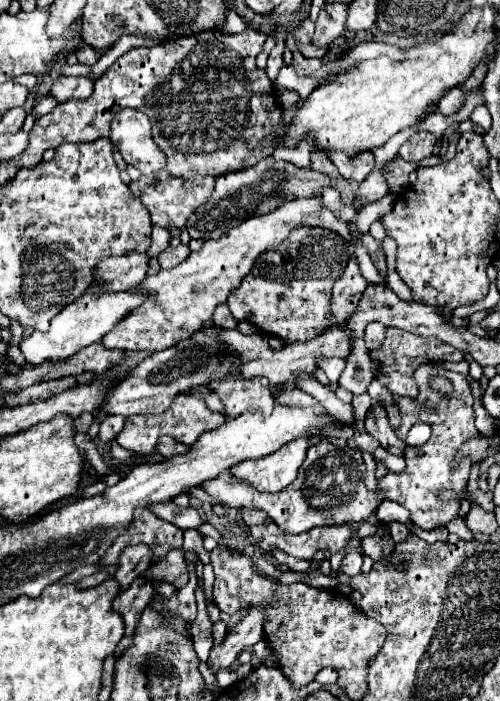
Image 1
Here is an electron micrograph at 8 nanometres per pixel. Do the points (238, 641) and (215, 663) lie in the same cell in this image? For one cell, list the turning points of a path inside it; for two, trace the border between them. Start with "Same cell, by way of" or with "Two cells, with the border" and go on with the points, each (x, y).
Same cell, by way of (228, 645)

